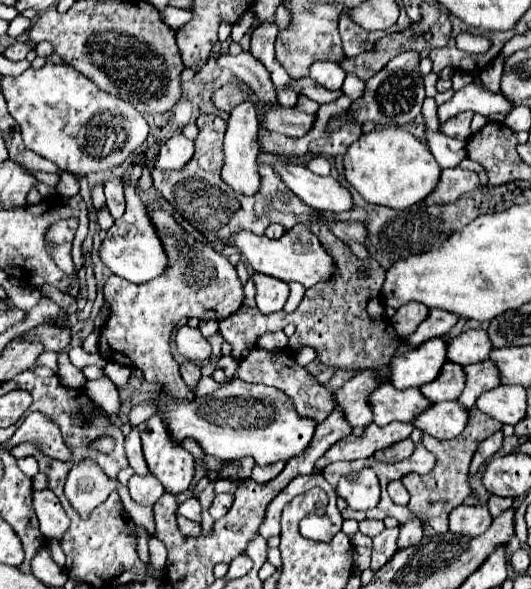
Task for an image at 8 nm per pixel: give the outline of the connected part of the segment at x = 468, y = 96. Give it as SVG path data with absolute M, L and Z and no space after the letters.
M470 83L454 93L454 97L438 107L440 123L448 121L450 117L462 113L462 111L474 111L480 115L492 115L492 113L510 113L512 105L502 97L502 93L490 93L484 85Z

